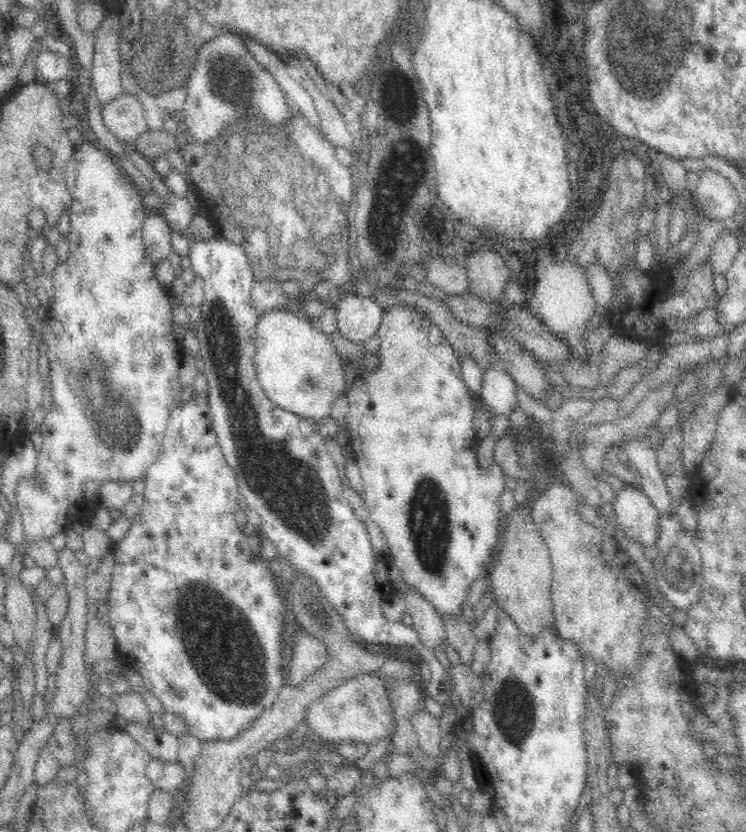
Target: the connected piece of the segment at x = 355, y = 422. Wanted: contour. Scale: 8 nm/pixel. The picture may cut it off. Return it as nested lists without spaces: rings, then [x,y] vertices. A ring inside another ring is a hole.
[[[394,307],[385,310],[381,320],[381,326],[375,335],[379,342],[377,352],[378,364],[373,371],[358,371],[358,375],[352,387],[344,395],[347,398],[349,412],[346,416],[346,430],[349,432],[350,447],[353,451],[352,458],[357,463],[360,470],[363,492],[360,493],[364,502],[366,523],[369,526],[378,525],[383,533],[389,547],[389,555],[393,563],[400,569],[400,575],[406,586],[414,587],[426,598],[438,613],[442,615],[452,615],[460,617],[460,607],[466,600],[466,588],[473,580],[483,575],[484,564],[492,562],[492,556],[496,552],[499,537],[501,536],[502,521],[499,518],[499,499],[506,489],[505,478],[500,472],[494,470],[483,472],[478,468],[476,458],[477,435],[474,434],[474,414],[476,412],[488,412],[478,394],[472,392],[463,379],[461,371],[461,359],[456,354],[454,347],[447,341],[447,337],[429,319],[412,309],[412,307]]]

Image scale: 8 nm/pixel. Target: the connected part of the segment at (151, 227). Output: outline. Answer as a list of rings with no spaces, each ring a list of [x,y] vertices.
[[[148,213],[144,219],[141,233],[147,257],[152,262],[160,262],[172,252],[172,230],[160,213]]]

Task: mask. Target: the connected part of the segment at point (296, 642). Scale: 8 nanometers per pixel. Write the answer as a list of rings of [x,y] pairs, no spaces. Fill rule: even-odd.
[[[289,624],[287,632],[292,634],[293,646],[292,657],[285,672],[285,684],[298,686],[328,660],[328,649],[318,638],[304,633],[293,624]]]

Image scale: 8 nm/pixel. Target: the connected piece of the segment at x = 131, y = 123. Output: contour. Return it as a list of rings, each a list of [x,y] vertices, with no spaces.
[[[124,91],[118,98],[102,104],[101,119],[106,130],[116,136],[116,140],[129,147],[134,146],[149,128],[144,119],[142,103],[136,95]]]

